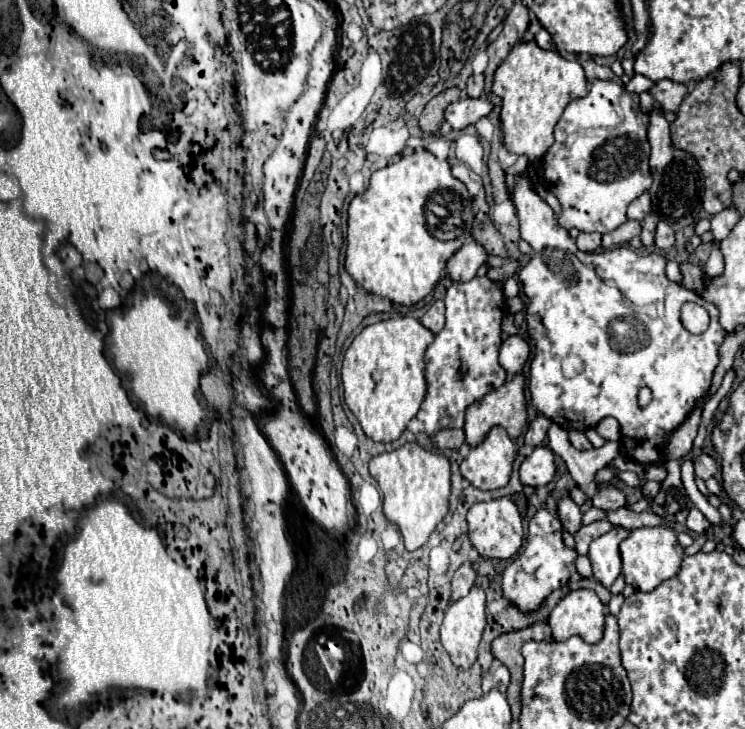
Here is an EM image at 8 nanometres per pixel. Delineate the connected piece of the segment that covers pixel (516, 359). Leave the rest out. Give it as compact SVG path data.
M510 336L508 340L504 340L500 348L500 364L506 372L510 374L522 372L528 358L530 358L530 346L522 336Z

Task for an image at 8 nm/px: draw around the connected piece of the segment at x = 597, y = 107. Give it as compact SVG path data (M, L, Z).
M592 80L590 90L582 98L574 98L560 122L554 128L554 144L548 148L542 160L544 180L550 190L562 204L560 224L570 230L576 228L580 232L612 232L620 224L624 224L626 208L632 200L636 200L642 192L646 192L652 184L652 174L648 166L650 142L648 142L648 126L650 114L642 110L638 94L628 92L622 84L612 80Z

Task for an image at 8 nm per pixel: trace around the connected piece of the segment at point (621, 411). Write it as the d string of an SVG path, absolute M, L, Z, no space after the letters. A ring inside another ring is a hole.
M526 172L516 174L512 180L512 200L518 210L520 236L530 242L534 252L530 262L518 272L522 290L530 298L526 322L528 334L534 340L534 358L530 362L528 378L532 404L564 430L588 430L602 418L612 416L620 422L620 440L630 460L638 464L664 462L668 436L686 422L696 402L710 390L712 374L718 366L718 346L726 334L718 324L718 308L708 304L694 290L670 282L664 274L666 258L662 254L640 254L630 246L616 246L602 252L580 252L576 242L558 224L552 208L530 186ZM686 302L700 304L708 310L710 326L706 332L692 334L684 328L680 320L680 308ZM572 354L582 360L582 372L578 372L574 378L568 378L562 370L562 360ZM640 386L648 386L652 390L652 402L646 408L638 406Z

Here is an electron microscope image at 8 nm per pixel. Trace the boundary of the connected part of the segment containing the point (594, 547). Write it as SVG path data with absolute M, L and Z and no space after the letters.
M612 528L608 534L596 538L590 544L588 558L594 568L594 578L600 580L604 586L612 586L612 582L622 572L620 560L620 542L627 538L629 531L624 528Z

